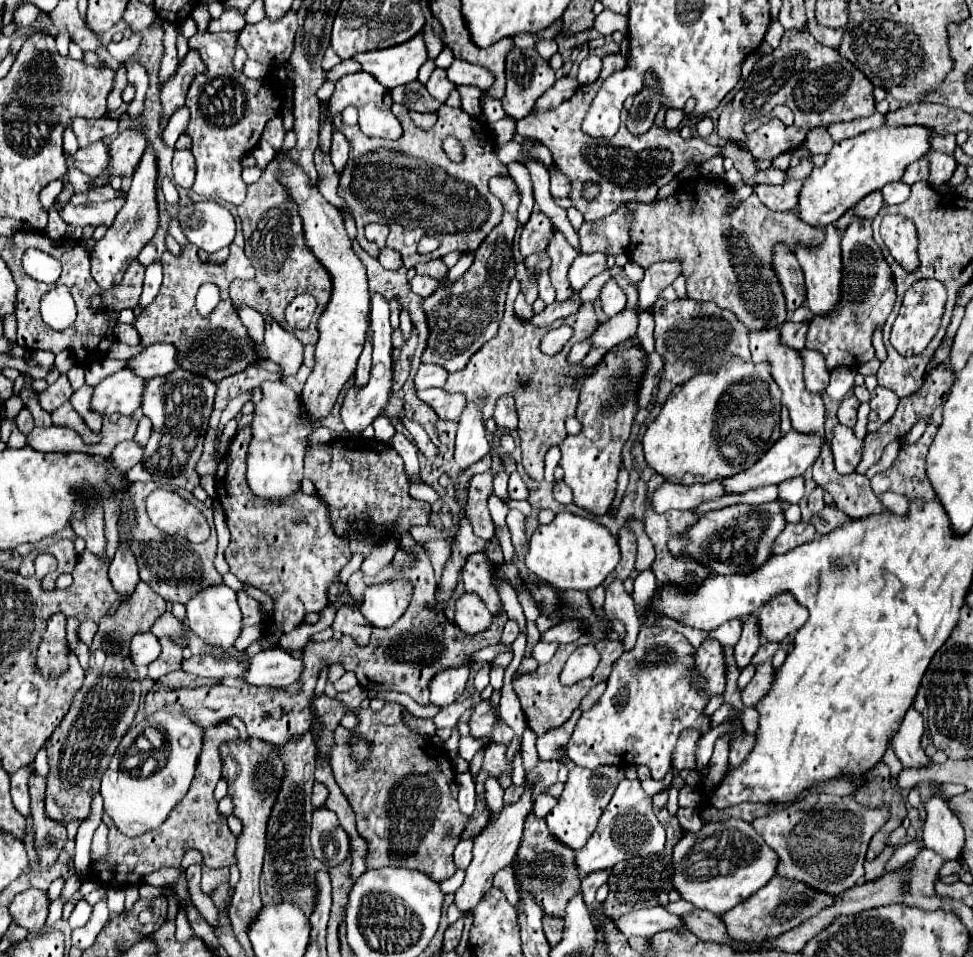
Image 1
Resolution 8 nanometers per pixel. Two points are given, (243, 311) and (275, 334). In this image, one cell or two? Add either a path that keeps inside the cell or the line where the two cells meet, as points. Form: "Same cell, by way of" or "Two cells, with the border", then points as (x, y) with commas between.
Two cells, with the border (263, 313), (263, 319), (265, 324), (263, 343)

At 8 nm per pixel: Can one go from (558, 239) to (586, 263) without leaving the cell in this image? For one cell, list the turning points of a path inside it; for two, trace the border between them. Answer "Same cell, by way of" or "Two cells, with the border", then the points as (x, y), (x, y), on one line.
Two cells, with the border (575, 292), (573, 286), (569, 285), (567, 275), (569, 267), (572, 265), (572, 262), (574, 262), (574, 260), (579, 256), (579, 254)

